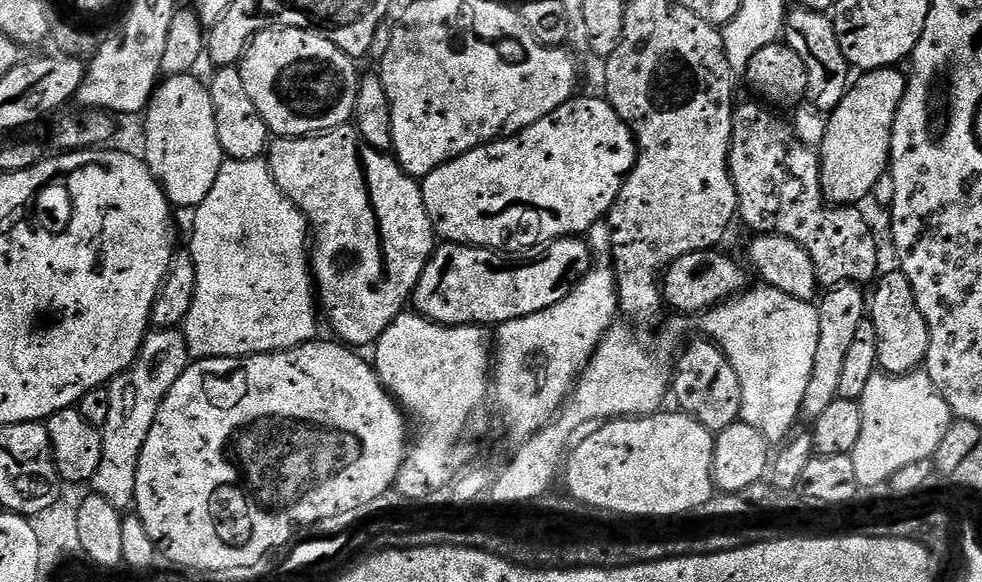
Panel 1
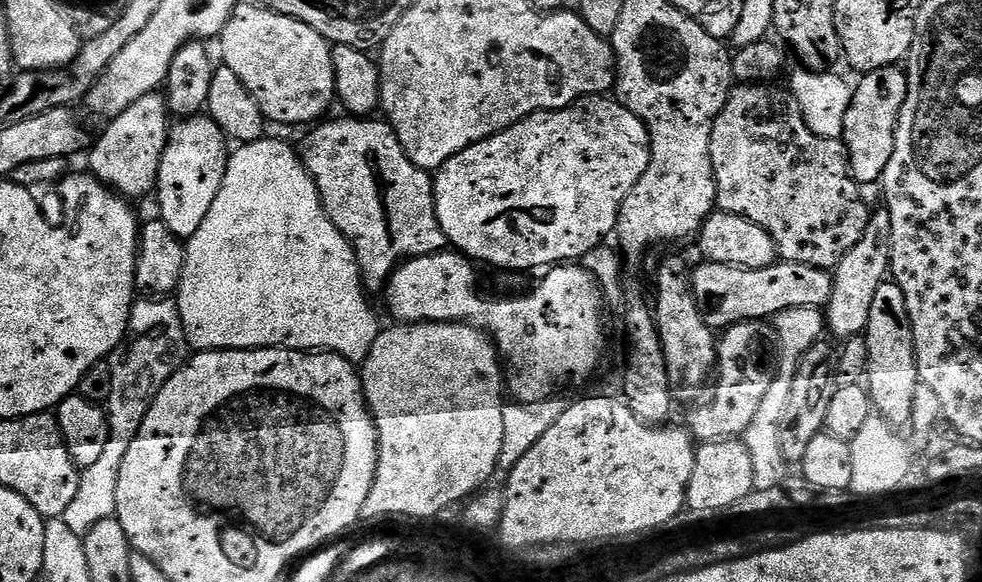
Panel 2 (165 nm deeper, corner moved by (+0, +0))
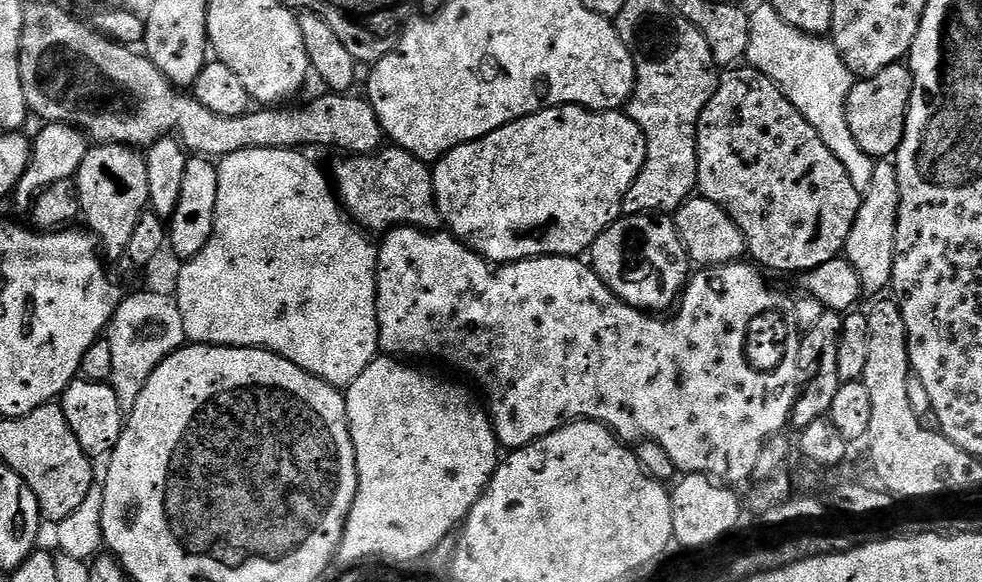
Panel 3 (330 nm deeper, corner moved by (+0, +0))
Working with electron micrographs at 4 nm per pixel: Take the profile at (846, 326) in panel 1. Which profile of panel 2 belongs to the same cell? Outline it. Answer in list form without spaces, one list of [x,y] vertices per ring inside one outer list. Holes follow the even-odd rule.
[[[877,207],[868,217],[864,237],[842,258],[834,270],[832,293],[826,305],[826,328],[833,332],[840,342],[852,336],[863,336],[870,322],[870,306],[874,302],[874,293],[878,286],[886,282],[892,266],[892,235],[890,234],[890,214],[887,208]]]

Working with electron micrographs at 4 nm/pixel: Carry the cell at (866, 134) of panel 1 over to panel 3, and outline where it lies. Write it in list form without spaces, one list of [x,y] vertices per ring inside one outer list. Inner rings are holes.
[[[907,63],[891,64],[878,74],[857,79],[846,102],[846,122],[865,157],[892,158],[900,148],[912,97],[912,70]]]

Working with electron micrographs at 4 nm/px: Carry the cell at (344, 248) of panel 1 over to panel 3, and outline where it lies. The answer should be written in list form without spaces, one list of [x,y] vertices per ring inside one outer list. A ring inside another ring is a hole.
[[[385,146],[371,156],[349,155],[336,168],[334,188],[351,219],[365,229],[373,228],[377,234],[401,226],[425,230],[437,227],[432,168],[417,156],[411,156],[405,148]]]

